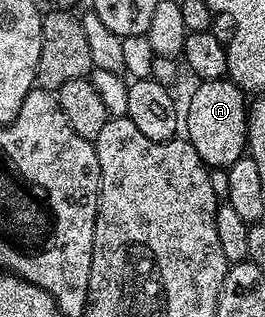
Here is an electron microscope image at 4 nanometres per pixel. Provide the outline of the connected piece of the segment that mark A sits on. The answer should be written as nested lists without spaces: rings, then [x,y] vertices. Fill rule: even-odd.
[[[230,78],[204,80],[194,85],[195,93],[185,108],[185,136],[193,150],[203,159],[208,169],[226,170],[247,152],[247,110],[248,97],[244,89]],[[187,128],[187,132],[186,132]]]

